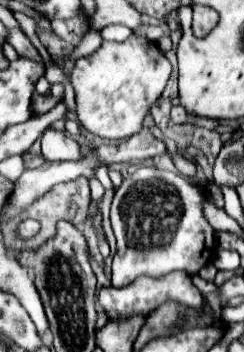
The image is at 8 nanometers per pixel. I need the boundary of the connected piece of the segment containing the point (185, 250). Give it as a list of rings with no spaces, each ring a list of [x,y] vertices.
[[[140,167],[126,177],[116,189],[110,209],[118,247],[112,263],[112,285],[124,287],[136,279],[136,275],[160,277],[176,269],[192,275],[210,263],[214,229],[204,217],[202,203],[204,195],[200,189],[180,173],[160,167]]]

